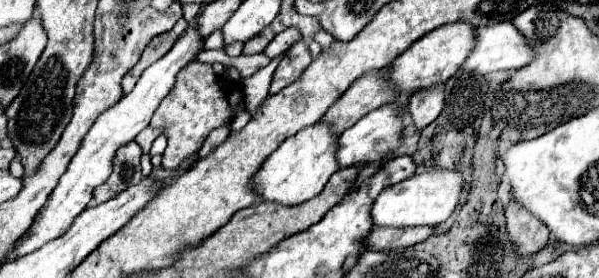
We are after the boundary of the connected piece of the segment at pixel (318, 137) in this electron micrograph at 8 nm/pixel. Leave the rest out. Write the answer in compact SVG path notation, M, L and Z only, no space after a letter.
M316 122L284 140L280 148L272 152L270 158L256 172L254 188L260 194L260 200L274 200L292 206L320 194L328 178L340 168L336 162L338 138L340 134L330 134L330 126L322 126L322 122Z

